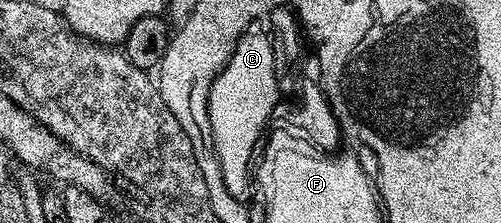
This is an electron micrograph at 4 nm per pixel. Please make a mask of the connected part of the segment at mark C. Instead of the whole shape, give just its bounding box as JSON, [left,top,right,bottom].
[205,27,281,197]

